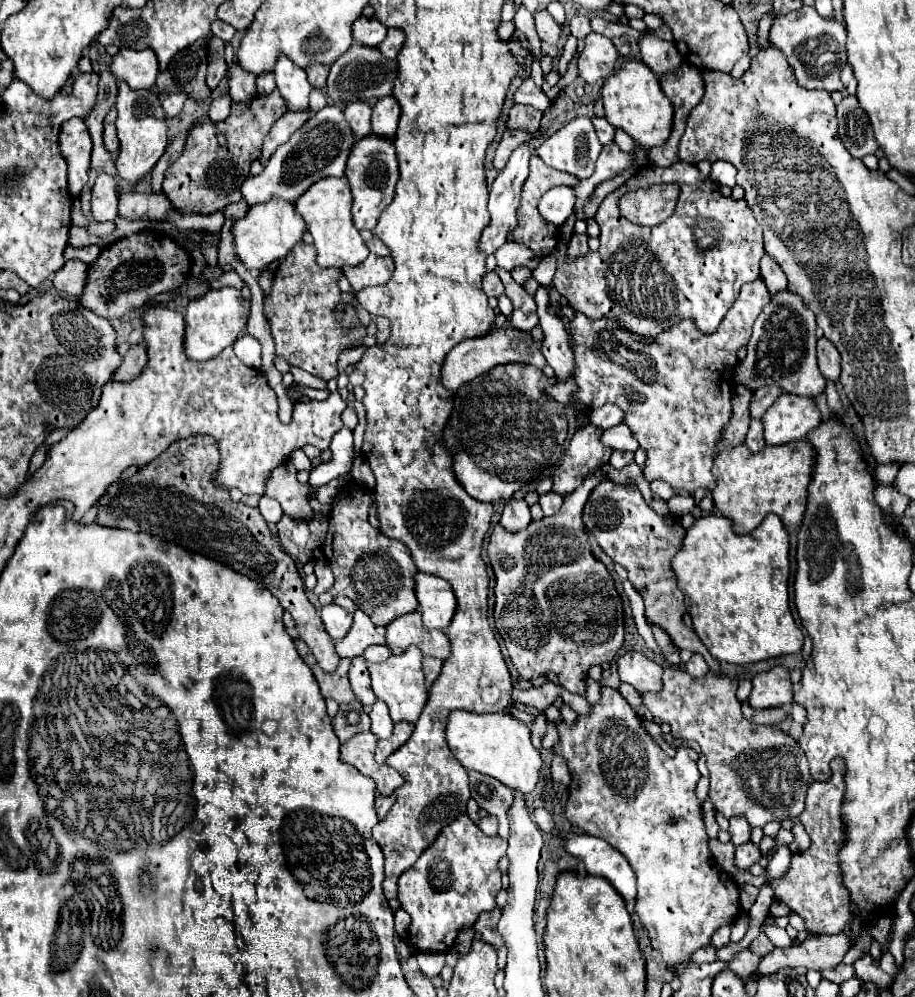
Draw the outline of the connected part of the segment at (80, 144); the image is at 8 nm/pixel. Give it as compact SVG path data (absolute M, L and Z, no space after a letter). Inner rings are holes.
M73 117L61 125L59 147L67 161L69 193L77 197L81 187L87 183L89 157L91 157L91 137L81 117Z

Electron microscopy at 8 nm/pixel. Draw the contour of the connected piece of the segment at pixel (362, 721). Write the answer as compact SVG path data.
M359 701L339 705L339 711L333 719L333 731L341 741L351 739L355 733L367 731L371 725L369 715L363 711L363 705Z

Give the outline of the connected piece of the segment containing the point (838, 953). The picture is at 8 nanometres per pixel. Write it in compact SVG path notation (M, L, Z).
M845 933L809 935L803 943L793 943L787 949L775 947L771 953L767 953L759 963L759 971L755 971L755 979L783 967L805 967L815 971L835 969L849 947L851 941L847 941Z

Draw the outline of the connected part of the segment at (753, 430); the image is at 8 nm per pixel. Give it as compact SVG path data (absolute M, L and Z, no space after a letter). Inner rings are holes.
M751 419L751 427L749 427L749 433L747 433L745 445L747 445L747 449L751 453L759 453L765 447L765 441L763 441L763 423L759 419Z

